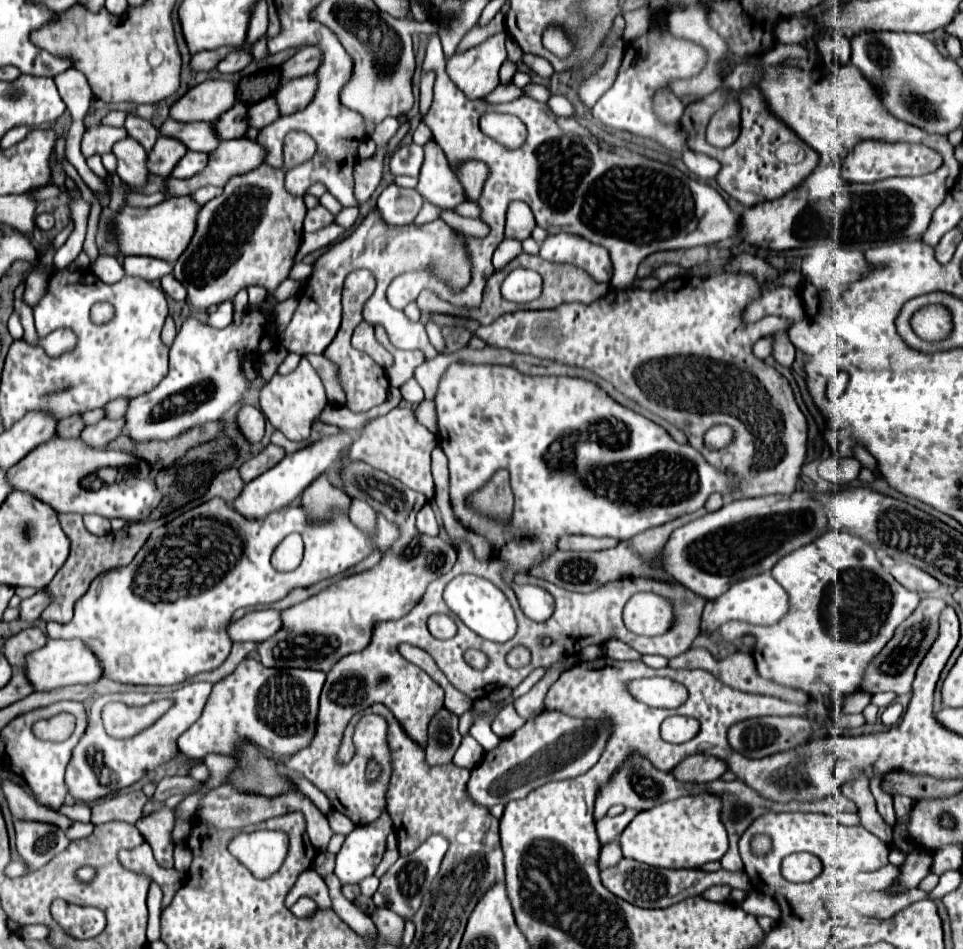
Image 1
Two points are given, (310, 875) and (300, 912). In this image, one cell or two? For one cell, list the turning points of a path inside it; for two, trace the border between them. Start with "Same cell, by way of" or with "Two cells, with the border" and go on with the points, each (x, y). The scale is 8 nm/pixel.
Two cells, with the border (290, 909), (300, 898), (303, 897), (312, 898), (312, 900), (314, 900), (314, 902), (316, 902), (316, 904), (319, 907)

